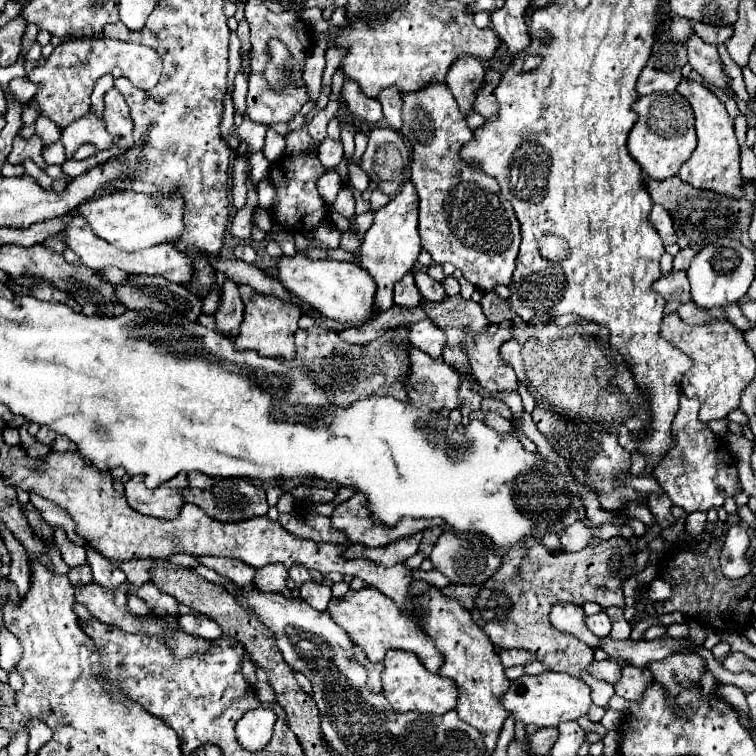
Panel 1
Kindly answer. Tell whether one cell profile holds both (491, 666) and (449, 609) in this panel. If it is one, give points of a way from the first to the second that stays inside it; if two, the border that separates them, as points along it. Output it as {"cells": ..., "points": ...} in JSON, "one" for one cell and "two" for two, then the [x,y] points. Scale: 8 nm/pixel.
{"cells":"one","points":[[488,653]]}

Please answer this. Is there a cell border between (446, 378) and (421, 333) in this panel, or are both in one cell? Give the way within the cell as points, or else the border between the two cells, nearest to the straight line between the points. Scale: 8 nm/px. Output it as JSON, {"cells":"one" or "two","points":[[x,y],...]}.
{"cells":"two","points":[[410,345],[413,345],[415,348],[418,348],[423,352],[426,352],[429,356],[431,356],[431,358],[433,358],[433,360],[443,360]]}

